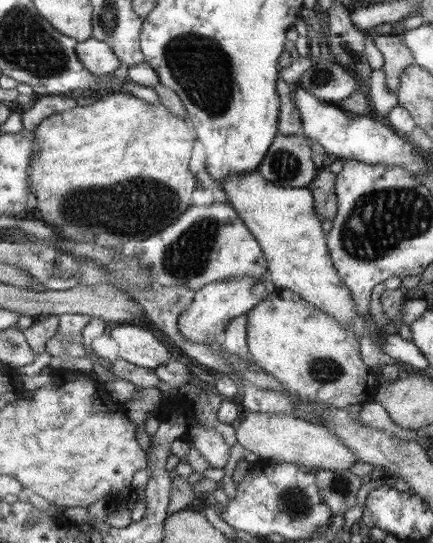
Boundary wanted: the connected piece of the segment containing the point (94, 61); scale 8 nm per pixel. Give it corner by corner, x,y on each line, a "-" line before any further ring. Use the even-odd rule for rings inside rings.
94,37
87,39
87,41
77,42
76,48
79,60
83,63
83,68
96,77
113,75
122,63
110,48
110,44

